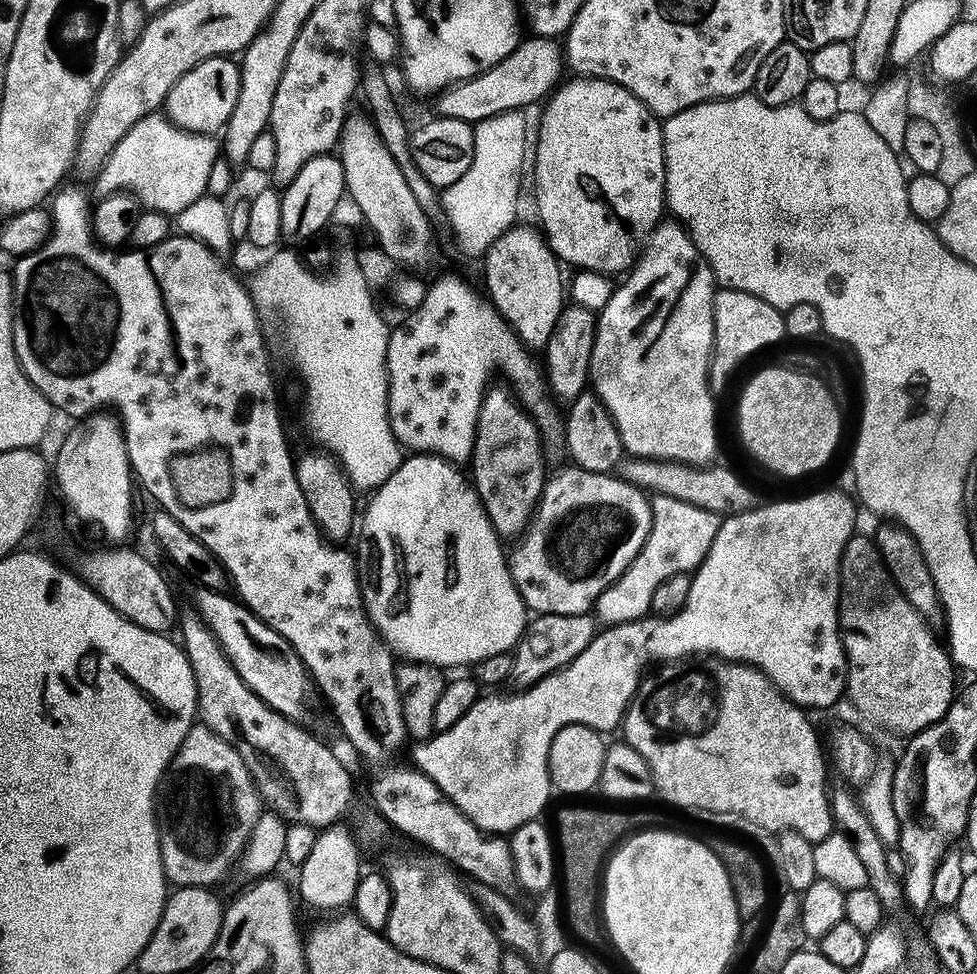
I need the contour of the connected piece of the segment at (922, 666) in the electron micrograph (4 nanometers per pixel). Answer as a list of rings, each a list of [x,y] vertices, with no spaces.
[[[861,534],[853,535],[848,541],[844,557],[840,563],[840,631],[844,638],[844,653],[848,659],[848,682],[846,685],[847,699],[852,699],[852,704],[865,716],[868,720],[873,720],[876,724],[881,724],[884,728],[889,728],[892,732],[908,732],[907,734],[915,734],[923,728],[930,728],[939,725],[943,721],[944,715],[950,711],[953,703],[958,695],[958,687],[956,688],[957,669],[952,663],[949,649],[943,643],[936,641],[936,636],[932,633],[929,621],[922,614],[918,614],[918,610],[914,610],[914,606],[910,606],[910,602],[906,602],[904,595],[896,588],[896,583],[892,581],[888,574],[887,568],[884,566],[883,560],[880,558],[880,552],[876,549],[875,539],[868,540]]]

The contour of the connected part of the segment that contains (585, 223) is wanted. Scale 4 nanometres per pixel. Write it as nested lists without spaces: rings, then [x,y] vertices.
[[[565,79],[547,97],[540,116],[540,133],[536,136],[538,224],[565,265],[573,264],[576,270],[624,274],[640,259],[652,232],[661,223],[660,215],[666,212],[664,130],[657,116],[630,90],[609,80],[571,79]]]

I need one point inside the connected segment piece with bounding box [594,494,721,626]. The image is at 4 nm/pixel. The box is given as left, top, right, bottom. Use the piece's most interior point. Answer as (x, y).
(680, 537)

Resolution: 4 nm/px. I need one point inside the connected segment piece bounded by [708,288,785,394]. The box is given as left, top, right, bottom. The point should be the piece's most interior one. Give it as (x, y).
(743, 325)

